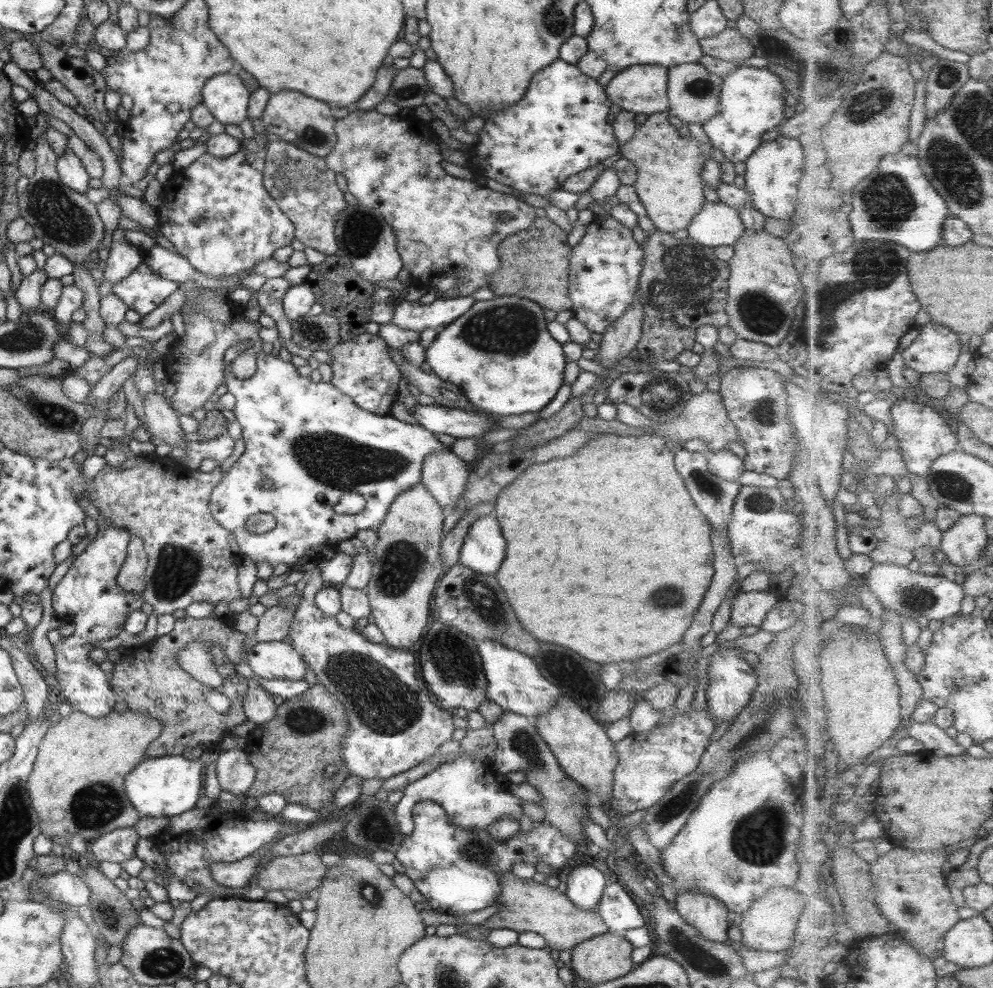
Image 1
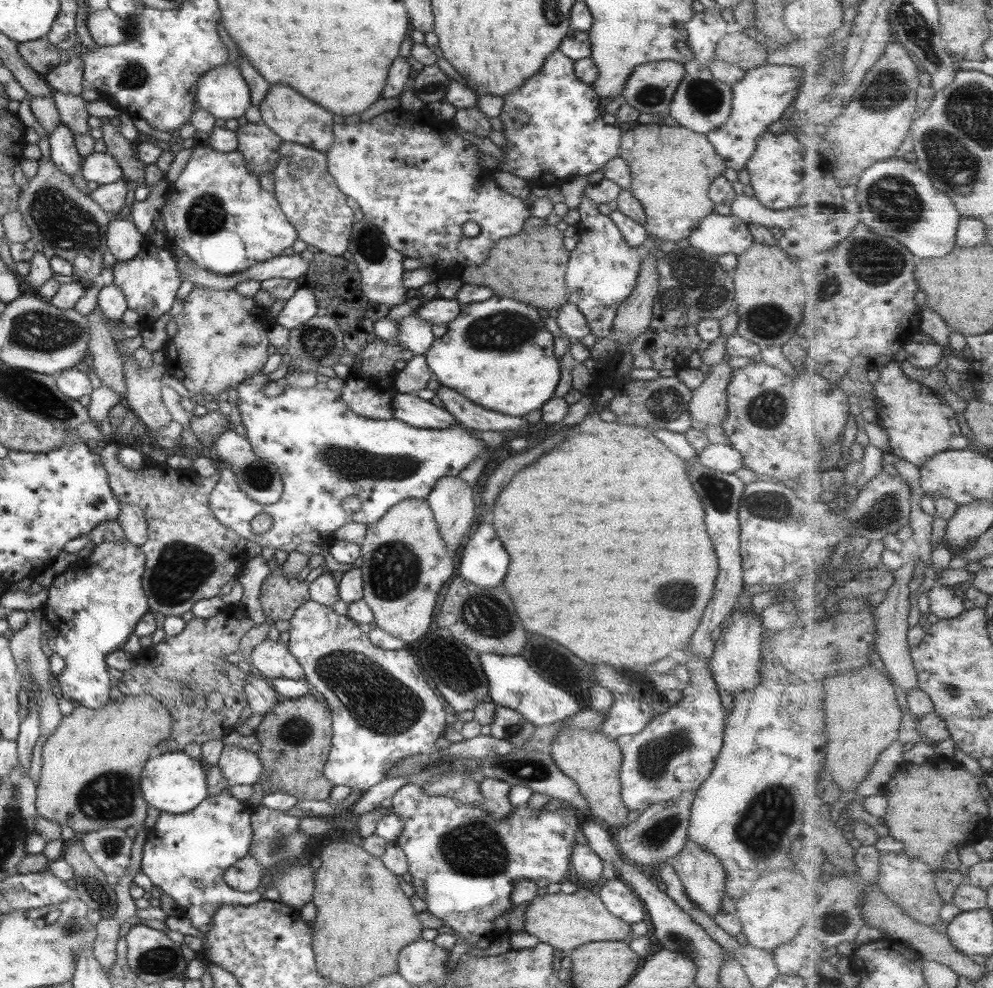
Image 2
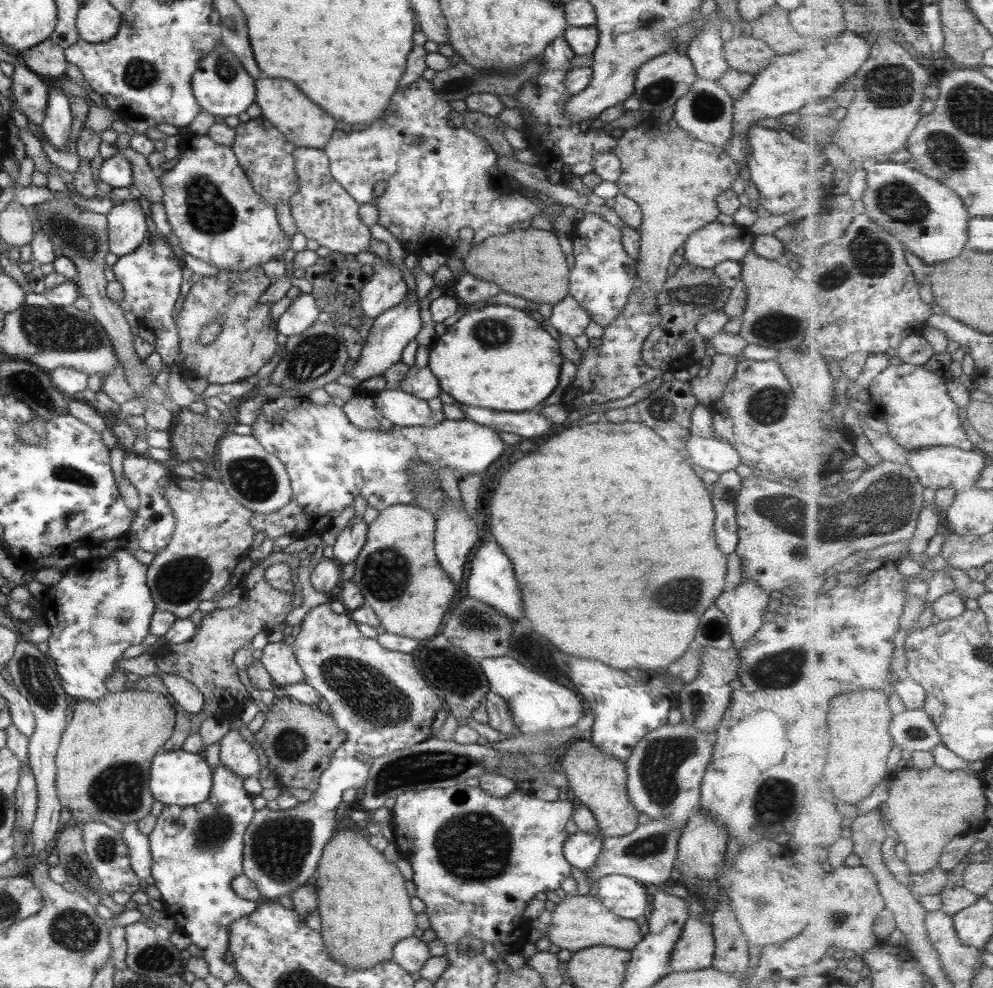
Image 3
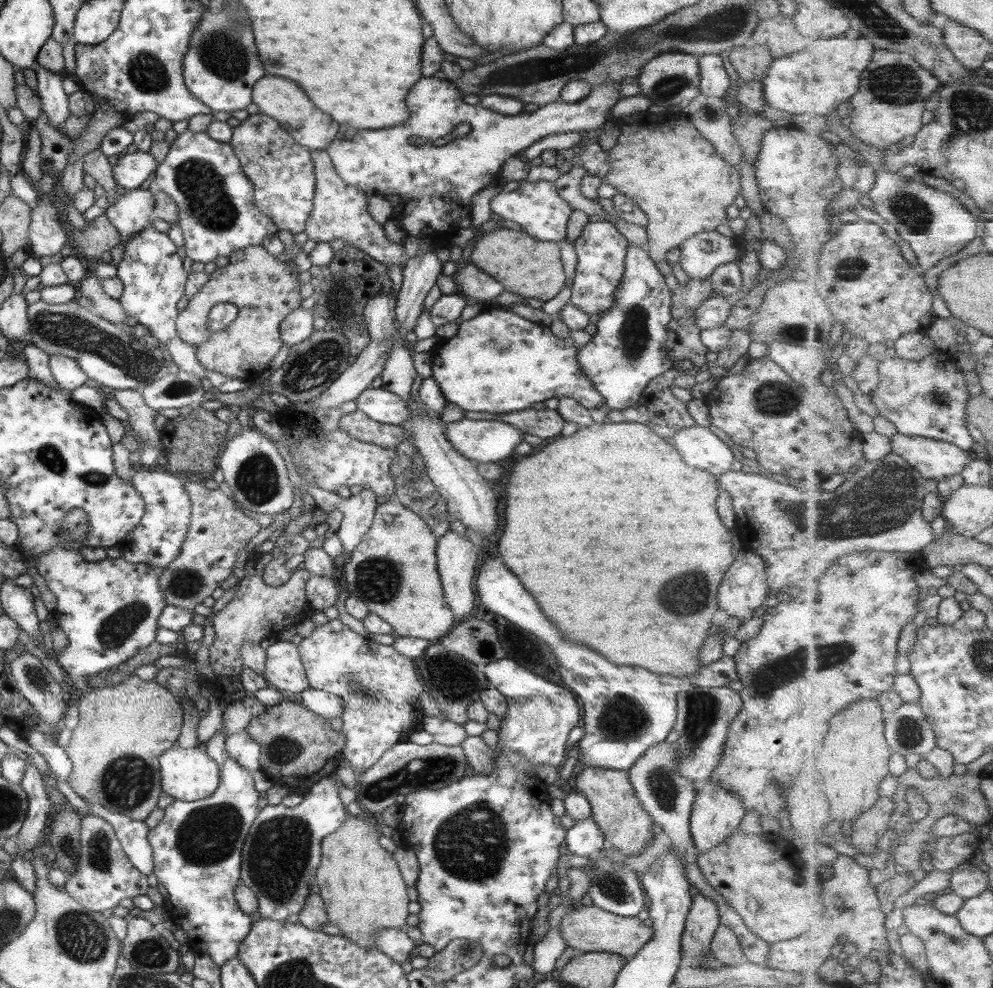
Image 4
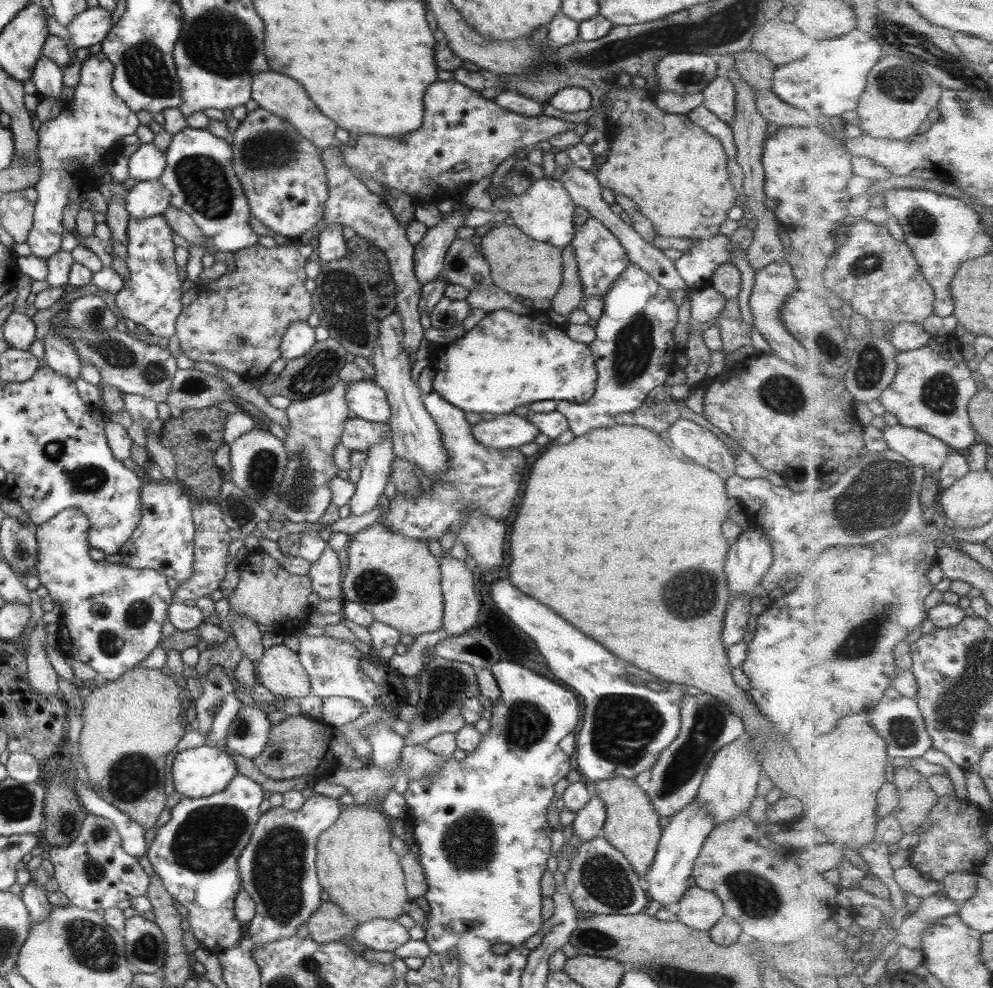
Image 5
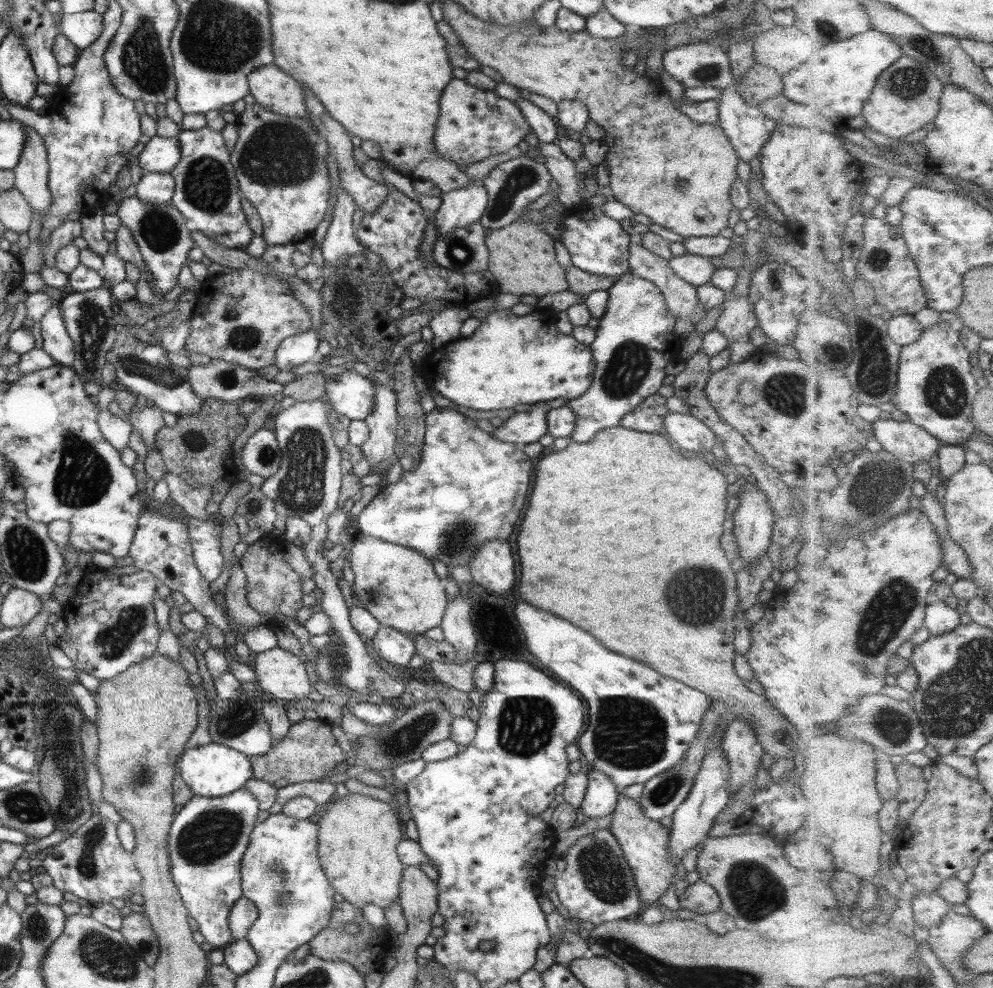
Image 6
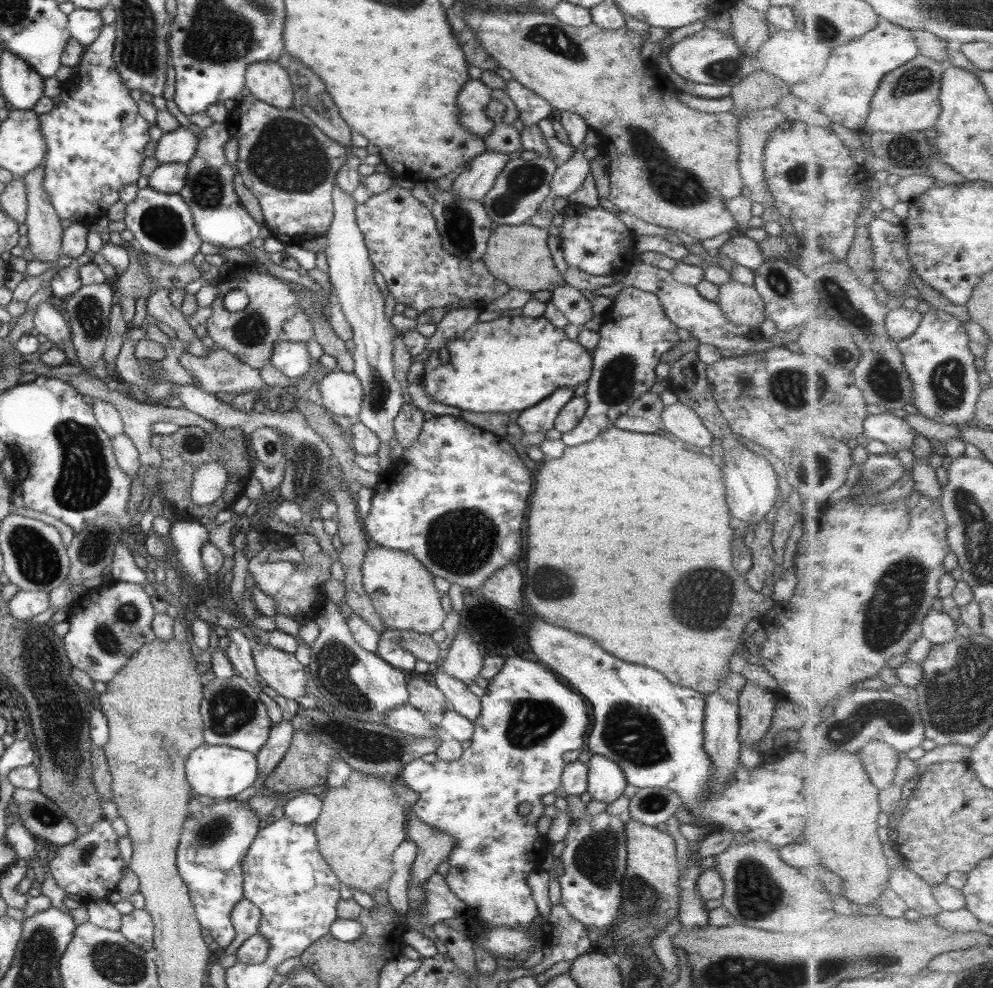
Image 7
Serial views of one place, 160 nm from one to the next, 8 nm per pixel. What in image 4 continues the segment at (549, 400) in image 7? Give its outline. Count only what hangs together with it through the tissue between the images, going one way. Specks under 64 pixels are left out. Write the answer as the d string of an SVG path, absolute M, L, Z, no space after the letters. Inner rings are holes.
M465 417L459 421L443 423L443 432L446 441L463 458L467 460L487 464L488 462L498 462L507 458L516 444L522 441L523 432L517 432L510 424L505 424L499 420L467 420Z

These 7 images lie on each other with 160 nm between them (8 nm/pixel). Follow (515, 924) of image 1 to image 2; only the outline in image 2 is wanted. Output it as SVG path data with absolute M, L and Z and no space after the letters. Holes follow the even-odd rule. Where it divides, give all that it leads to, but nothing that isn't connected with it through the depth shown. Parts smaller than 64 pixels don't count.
M581 886L571 894L561 891L535 896L523 912L523 931L552 946L556 953L566 954L576 946L597 941L621 941L630 932L630 925L609 914L594 890Z

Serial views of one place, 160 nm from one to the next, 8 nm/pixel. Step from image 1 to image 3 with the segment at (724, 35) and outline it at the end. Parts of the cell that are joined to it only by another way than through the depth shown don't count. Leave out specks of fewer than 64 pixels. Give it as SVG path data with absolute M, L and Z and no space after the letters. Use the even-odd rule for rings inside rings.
M745 35L722 41L722 53L729 68L752 75L773 62L777 55L762 40Z

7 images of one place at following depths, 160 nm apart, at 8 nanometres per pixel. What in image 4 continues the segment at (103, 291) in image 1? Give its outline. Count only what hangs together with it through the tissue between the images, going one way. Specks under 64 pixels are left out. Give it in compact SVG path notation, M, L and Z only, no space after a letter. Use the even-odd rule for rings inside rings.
M132 189L115 198L115 202L104 212L107 220L118 234L118 243L110 250L111 262L115 267L124 255L124 245L140 230L150 225L153 210L153 195L150 189Z

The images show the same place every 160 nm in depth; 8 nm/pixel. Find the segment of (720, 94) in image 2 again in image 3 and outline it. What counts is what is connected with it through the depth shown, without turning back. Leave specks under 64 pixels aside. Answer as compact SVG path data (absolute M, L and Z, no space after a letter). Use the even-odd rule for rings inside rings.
M697 77L693 84L673 104L672 119L677 127L691 134L693 138L707 144L713 144L725 152L731 138L732 101L727 91L717 81Z

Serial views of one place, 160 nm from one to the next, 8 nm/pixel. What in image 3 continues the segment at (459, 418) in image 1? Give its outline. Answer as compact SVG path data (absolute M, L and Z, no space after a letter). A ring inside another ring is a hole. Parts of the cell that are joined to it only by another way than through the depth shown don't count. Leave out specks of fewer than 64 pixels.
M398 388L383 389L373 394L375 410L397 426L427 426L433 414L426 401Z

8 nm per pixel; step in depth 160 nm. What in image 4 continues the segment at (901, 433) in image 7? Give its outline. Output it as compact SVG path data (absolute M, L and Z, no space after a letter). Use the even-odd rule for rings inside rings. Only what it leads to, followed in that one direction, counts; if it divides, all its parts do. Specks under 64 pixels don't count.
M897 432L891 440L894 452L908 460L926 479L941 481L950 474L962 474L973 456L956 444L934 438Z

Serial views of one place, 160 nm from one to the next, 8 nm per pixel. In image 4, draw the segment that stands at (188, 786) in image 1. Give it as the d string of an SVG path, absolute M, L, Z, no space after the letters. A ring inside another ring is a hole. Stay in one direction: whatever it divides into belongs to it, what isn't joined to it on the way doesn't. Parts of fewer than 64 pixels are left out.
M177 745L165 750L159 758L159 776L161 792L169 794L175 800L193 802L207 798L218 785L218 768L215 761L199 748L180 748Z

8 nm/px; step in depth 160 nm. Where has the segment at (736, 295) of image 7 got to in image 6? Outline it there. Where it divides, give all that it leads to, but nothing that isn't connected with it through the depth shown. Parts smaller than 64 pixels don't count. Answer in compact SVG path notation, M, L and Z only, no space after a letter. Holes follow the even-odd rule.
M730 291L726 292L726 301L720 304L723 310L717 317L714 328L727 342L741 341L747 339L749 331L758 326L758 322L746 297L730 297L729 293Z

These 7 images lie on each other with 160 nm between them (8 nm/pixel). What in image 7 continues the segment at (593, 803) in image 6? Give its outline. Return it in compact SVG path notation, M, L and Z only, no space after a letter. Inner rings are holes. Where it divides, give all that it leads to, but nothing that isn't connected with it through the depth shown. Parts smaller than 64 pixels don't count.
M591 755L586 766L586 791L590 800L611 804L621 796L626 782L622 770L613 761Z

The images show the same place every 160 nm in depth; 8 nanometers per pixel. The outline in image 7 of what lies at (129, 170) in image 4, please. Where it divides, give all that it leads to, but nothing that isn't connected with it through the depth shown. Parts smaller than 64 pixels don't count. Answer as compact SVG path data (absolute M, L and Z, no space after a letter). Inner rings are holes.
M179 126L171 132L163 133L157 141L153 156L158 165L187 163L197 148L197 136L187 128Z

